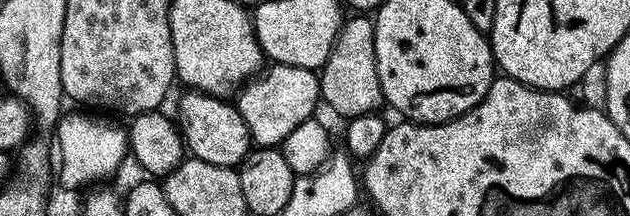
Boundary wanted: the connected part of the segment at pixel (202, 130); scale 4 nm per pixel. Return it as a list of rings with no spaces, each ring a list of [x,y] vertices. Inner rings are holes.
[[[186,89],[183,92],[178,99],[176,122],[187,152],[195,159],[208,161],[208,165],[232,168],[241,165],[252,150],[252,140],[237,106],[225,98],[205,95],[202,91]]]

